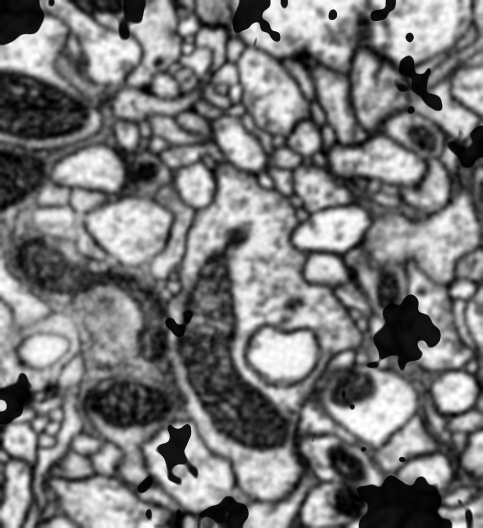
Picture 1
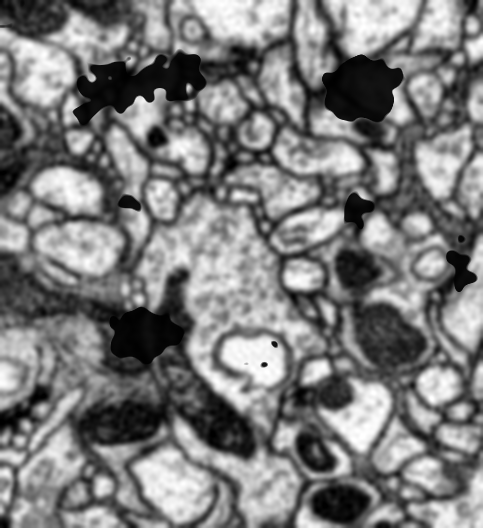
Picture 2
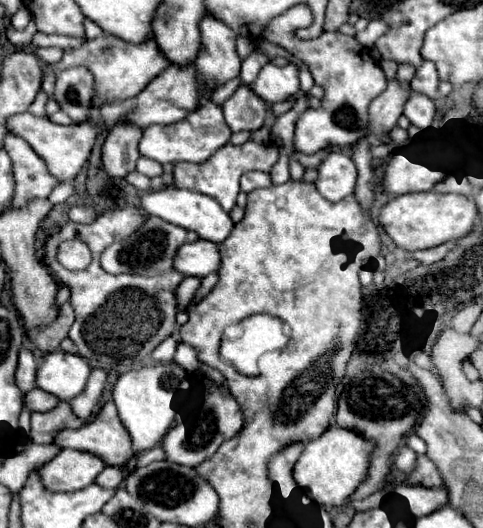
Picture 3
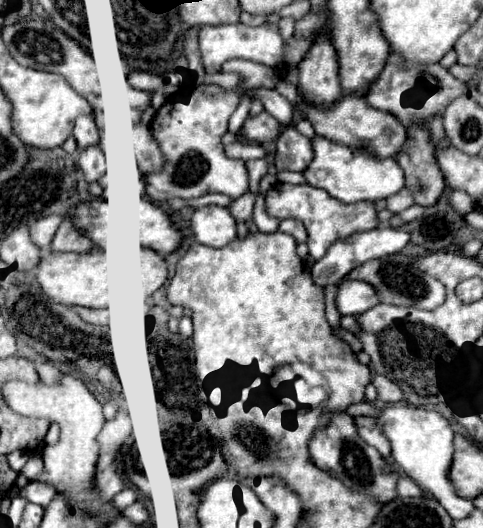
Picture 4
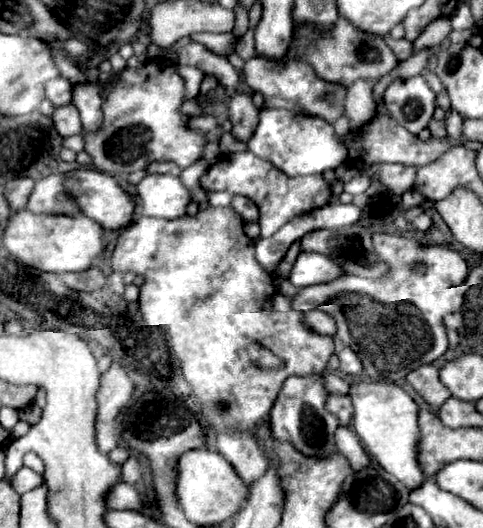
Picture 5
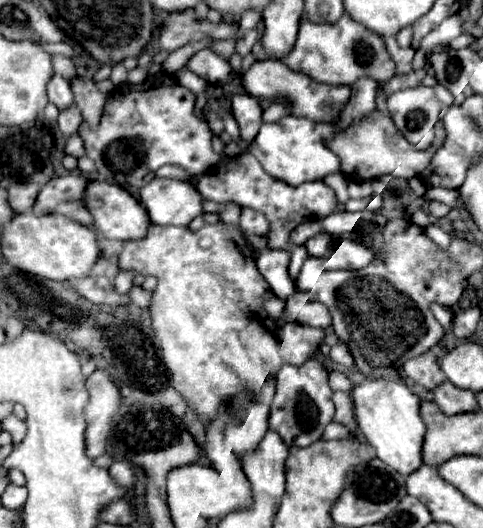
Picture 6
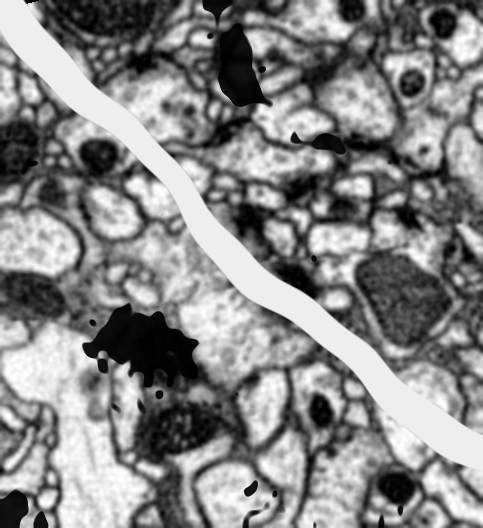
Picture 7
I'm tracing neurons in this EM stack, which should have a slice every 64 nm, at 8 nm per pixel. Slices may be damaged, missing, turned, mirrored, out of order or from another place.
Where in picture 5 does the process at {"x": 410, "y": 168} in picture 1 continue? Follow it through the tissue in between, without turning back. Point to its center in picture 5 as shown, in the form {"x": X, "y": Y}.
{"x": 298, "y": 146}

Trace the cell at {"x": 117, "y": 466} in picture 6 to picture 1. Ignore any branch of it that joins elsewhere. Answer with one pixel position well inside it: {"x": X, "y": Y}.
{"x": 105, "y": 462}

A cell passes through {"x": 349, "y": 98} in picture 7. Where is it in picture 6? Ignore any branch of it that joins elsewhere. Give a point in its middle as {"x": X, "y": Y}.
{"x": 376, "y": 147}

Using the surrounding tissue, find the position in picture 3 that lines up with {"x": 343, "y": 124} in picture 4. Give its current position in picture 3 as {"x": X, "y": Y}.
{"x": 194, "y": 83}

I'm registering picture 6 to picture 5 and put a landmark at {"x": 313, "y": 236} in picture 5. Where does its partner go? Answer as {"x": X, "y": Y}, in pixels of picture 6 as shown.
{"x": 317, "y": 244}

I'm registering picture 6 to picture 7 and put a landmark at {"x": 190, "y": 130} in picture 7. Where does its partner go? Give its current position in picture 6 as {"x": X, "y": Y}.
{"x": 192, "y": 153}

